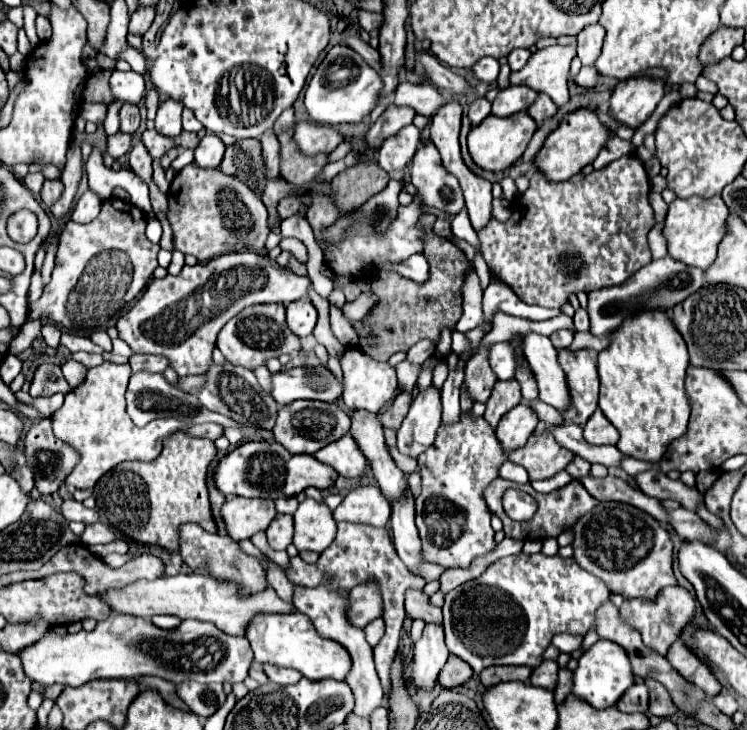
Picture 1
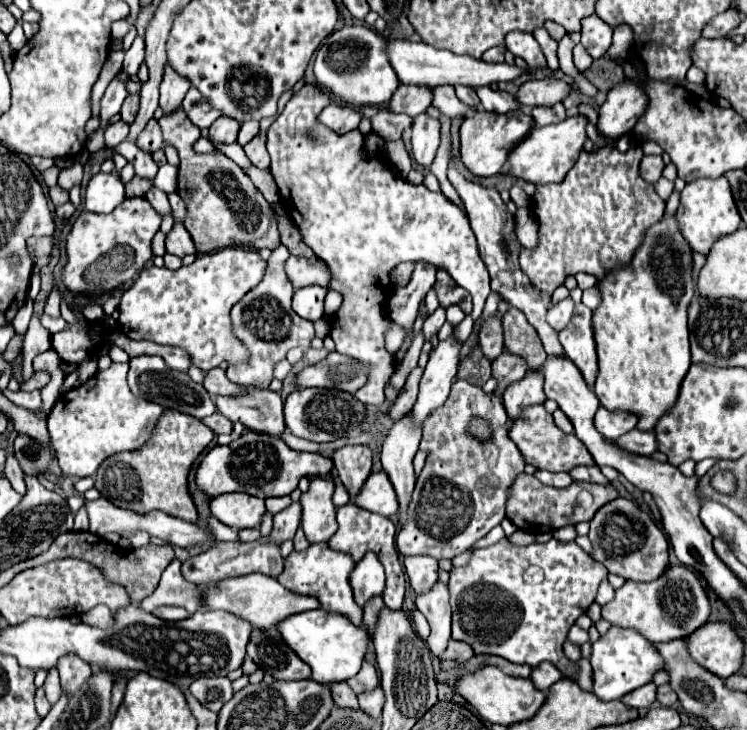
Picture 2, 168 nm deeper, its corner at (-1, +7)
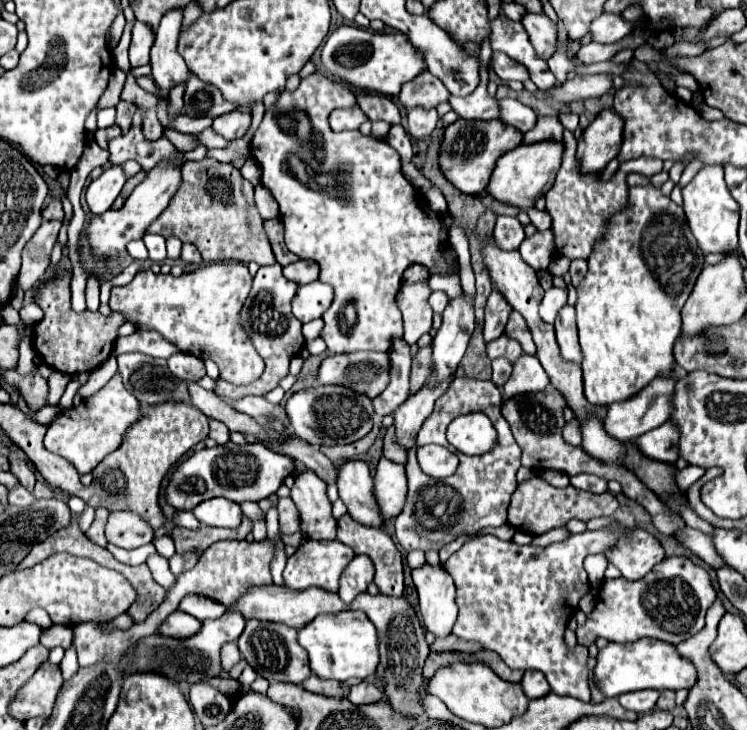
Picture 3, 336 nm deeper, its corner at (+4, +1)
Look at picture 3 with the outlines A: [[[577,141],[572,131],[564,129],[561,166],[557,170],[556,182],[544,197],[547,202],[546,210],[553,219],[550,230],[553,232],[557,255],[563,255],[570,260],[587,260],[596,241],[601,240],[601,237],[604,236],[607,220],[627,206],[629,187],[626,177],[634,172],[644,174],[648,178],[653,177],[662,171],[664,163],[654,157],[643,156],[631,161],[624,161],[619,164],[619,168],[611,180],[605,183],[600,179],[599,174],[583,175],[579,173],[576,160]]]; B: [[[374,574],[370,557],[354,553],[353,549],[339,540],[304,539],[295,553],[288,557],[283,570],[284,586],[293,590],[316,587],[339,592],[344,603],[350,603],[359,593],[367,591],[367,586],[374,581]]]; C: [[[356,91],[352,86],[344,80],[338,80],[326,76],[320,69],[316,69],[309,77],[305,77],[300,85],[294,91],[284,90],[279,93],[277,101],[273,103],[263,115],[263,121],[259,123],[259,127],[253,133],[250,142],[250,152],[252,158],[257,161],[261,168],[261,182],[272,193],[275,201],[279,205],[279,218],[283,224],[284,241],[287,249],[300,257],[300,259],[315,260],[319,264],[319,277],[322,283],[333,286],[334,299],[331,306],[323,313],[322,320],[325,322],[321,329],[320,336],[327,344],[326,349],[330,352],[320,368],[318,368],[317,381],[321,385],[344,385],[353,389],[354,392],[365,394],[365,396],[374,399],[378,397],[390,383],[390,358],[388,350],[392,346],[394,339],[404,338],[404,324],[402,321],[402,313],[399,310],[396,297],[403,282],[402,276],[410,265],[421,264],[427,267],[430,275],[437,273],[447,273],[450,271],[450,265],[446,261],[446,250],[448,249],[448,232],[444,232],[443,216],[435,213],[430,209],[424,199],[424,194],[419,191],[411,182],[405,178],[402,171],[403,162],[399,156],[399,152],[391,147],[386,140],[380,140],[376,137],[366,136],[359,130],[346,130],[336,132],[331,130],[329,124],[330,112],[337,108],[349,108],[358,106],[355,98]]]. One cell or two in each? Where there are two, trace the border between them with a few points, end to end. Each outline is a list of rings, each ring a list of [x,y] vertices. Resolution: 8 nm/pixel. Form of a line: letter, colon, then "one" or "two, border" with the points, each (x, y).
A: one
B: two, border (355, 553), (340, 573), (338, 591)
C: two, border (387, 352), (355, 351), (330, 354)

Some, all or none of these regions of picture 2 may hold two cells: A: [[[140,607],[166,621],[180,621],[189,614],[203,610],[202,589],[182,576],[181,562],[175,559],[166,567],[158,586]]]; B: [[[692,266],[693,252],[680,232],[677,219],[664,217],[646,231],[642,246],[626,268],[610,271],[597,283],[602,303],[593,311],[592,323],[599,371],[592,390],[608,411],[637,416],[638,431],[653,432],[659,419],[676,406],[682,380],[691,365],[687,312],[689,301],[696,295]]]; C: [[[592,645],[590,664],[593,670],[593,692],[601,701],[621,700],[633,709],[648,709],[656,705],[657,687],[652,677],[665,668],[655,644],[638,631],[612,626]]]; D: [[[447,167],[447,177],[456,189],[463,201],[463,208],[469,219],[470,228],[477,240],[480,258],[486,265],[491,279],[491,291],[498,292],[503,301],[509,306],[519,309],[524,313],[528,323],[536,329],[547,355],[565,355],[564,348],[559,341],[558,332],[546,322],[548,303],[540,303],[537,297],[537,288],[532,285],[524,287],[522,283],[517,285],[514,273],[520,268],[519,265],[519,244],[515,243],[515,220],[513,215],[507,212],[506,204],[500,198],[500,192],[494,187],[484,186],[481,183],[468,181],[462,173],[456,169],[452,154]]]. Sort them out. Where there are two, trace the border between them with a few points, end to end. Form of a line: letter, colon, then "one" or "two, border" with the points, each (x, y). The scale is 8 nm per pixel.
A: two, border (150, 611), (157, 606), (173, 604), (183, 606), (189, 613)
B: one
C: two, border (651, 682), (631, 690), (621, 700)
D: one

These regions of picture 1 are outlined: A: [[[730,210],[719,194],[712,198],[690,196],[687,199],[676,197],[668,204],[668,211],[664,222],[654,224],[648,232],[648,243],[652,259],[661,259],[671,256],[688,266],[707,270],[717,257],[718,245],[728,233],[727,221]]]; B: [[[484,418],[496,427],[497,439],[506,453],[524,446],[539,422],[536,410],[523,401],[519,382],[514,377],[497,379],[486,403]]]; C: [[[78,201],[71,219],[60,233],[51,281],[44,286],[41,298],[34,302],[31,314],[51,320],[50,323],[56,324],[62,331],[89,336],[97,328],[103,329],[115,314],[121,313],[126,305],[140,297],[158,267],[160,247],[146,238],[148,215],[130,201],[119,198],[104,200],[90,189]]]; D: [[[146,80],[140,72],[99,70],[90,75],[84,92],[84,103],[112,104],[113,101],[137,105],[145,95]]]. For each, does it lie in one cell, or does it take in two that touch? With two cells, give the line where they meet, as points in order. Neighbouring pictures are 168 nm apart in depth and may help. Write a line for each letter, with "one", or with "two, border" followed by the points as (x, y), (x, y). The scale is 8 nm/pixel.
A: two, border (664, 222), (662, 234), (666, 241), (668, 254)
B: two, border (522, 400), (514, 405), (498, 421), (496, 427)
C: two, border (105, 200), (98, 214), (90, 221), (79, 223), (72, 219), (70, 220)
D: two, border (114, 71), (109, 76), (109, 86), (116, 100)

